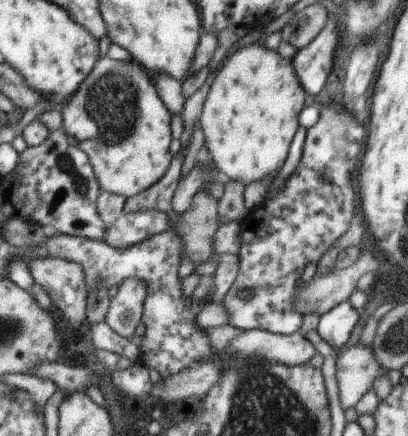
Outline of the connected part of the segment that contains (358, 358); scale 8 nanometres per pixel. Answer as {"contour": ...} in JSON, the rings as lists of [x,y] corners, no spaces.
{"contour":[[[355,344],[347,347],[343,353],[339,353],[336,357],[336,378],[338,381],[338,390],[340,395],[341,407],[346,410],[349,407],[354,407],[355,404],[374,387],[375,380],[381,376],[385,376],[388,369],[384,368],[378,359],[374,357],[374,349],[370,346]]]}

